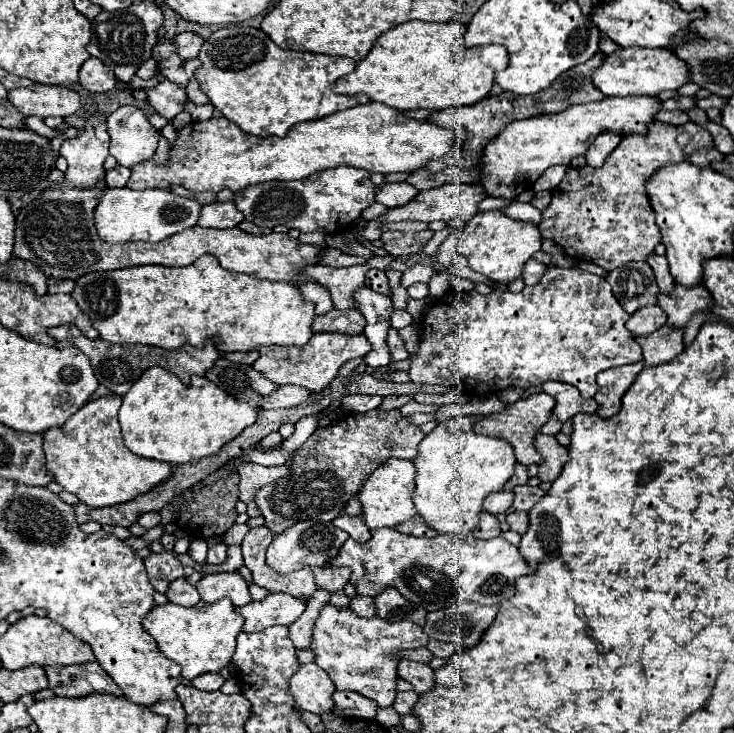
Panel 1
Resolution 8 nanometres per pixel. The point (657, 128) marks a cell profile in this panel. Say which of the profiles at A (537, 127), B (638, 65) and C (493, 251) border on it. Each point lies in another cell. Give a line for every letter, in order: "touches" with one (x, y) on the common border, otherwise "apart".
A: touches (638, 133)
B: apart
C: touches (540, 232)

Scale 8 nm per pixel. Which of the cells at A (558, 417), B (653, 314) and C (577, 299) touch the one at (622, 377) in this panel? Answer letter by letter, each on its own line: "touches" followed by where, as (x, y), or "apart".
A: touches (597, 404)
B: apart
C: touches (608, 369)

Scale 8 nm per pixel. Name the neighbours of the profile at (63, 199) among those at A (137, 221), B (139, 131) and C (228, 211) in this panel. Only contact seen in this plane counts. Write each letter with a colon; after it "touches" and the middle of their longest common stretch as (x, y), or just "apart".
A: touches (131, 240)
B: touches (108, 134)
C: touches (216, 227)

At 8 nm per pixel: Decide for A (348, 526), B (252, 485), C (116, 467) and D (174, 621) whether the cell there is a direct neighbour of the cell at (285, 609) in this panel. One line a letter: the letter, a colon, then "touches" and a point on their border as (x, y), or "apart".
A: apart
B: apart
C: apart
D: touches (241, 617)

